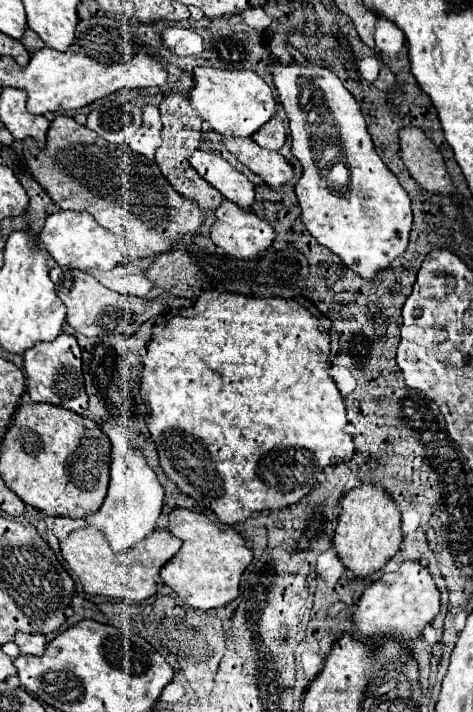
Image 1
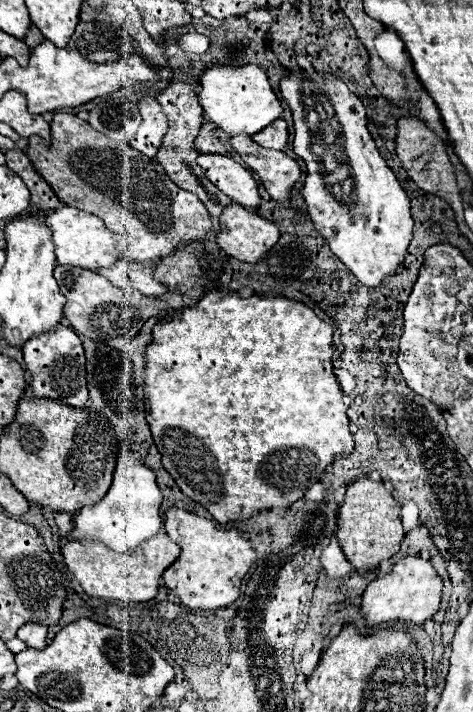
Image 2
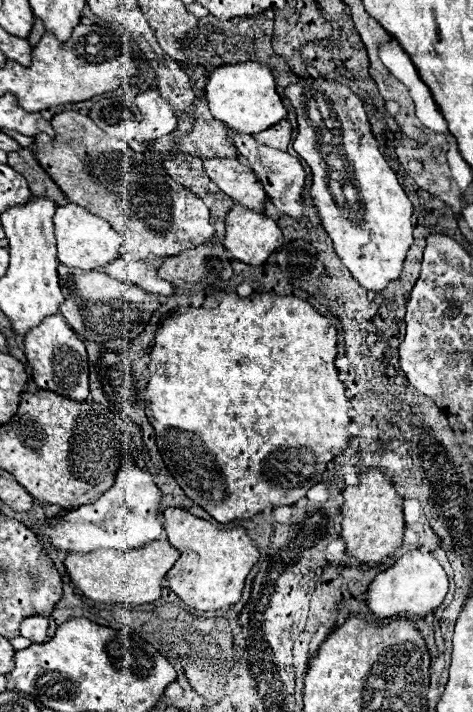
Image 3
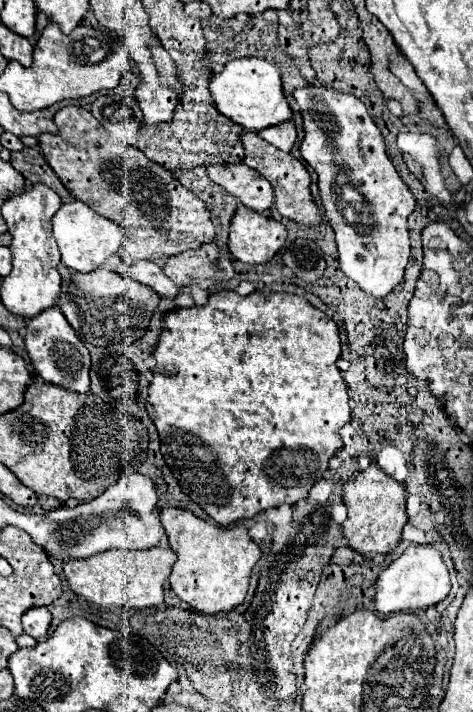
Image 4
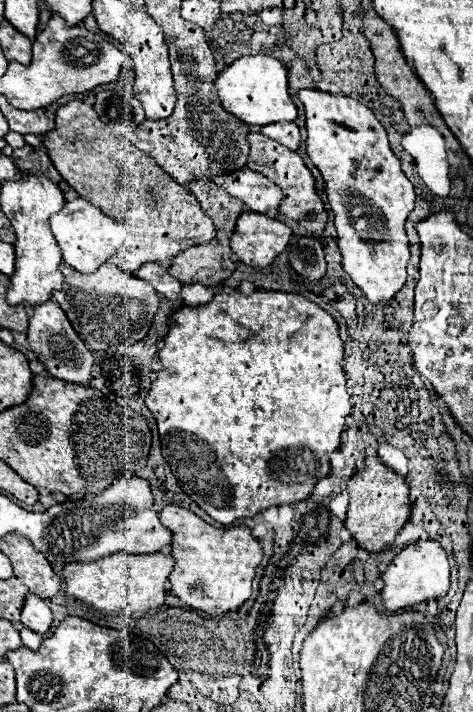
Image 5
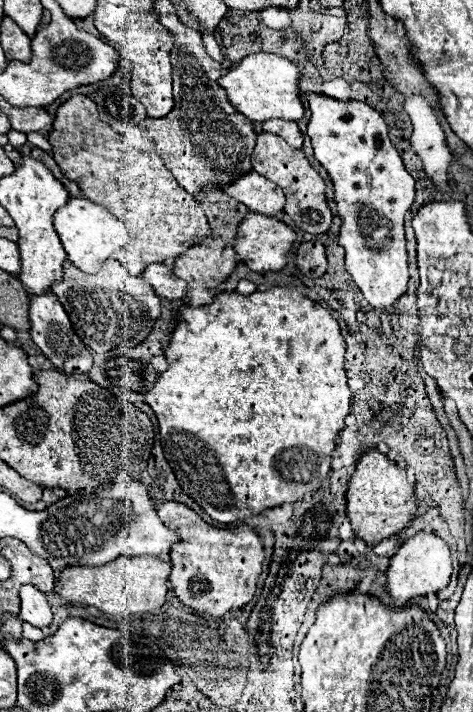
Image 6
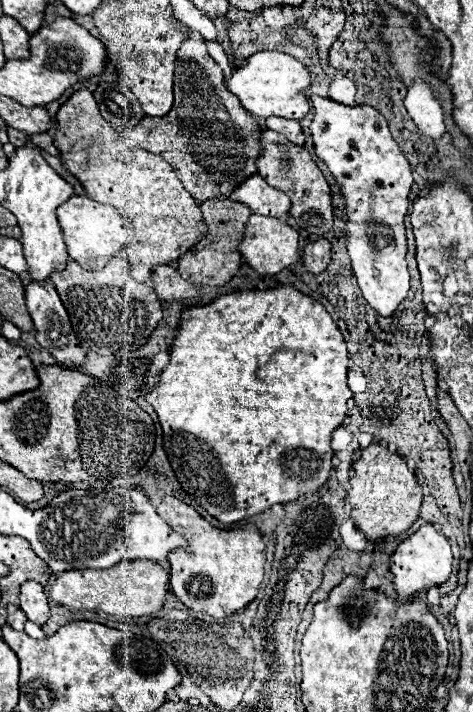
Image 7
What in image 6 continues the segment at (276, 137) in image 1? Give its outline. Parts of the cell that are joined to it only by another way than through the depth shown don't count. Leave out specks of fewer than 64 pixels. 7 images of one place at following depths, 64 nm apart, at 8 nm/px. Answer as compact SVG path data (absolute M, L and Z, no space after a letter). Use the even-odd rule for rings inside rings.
M266 120L262 126L264 126L264 132L278 134L278 136L282 136L290 146L302 148L302 134L300 134L296 122L290 122L290 120Z

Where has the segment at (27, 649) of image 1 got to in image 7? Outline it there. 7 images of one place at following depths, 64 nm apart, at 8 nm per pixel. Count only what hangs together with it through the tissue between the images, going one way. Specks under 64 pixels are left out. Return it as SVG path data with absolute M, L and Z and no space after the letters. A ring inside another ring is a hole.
M34 580L22 584L22 588L20 588L20 608L26 612L28 620L36 622L38 626L42 626L48 620L50 608L48 608L48 600L46 600L42 584L38 584Z

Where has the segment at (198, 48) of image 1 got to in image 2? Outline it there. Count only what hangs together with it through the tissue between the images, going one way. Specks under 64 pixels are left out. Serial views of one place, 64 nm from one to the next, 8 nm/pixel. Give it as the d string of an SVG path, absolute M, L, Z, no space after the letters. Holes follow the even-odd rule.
M188 32L188 34L174 34L176 44L184 52L194 52L194 54L204 54L208 50L208 38L198 34L198 32Z

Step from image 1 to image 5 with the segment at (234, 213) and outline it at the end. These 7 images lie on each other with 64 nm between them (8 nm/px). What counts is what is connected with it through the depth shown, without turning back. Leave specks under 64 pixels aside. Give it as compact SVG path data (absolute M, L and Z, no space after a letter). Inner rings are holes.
M244 212L230 238L232 252L252 268L268 268L292 240L292 230L280 220Z

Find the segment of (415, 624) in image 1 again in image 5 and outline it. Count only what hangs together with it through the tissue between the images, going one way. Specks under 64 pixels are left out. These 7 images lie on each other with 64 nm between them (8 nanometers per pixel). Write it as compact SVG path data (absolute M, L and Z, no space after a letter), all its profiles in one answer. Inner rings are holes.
M416 540L394 556L390 566L382 574L382 580L384 580L384 588L382 588L384 608L390 612L408 608L418 602L426 602L428 598L440 598L450 588L448 554L438 540Z

